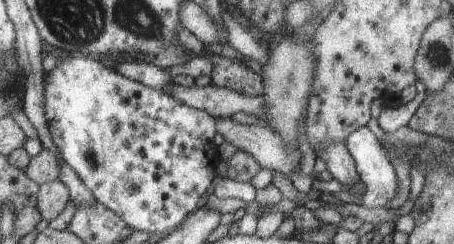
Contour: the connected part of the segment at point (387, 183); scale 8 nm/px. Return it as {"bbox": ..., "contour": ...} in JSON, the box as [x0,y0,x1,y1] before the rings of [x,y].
{"bbox":[344,125,398,209],"contour":[[[366,125],[358,128],[351,137],[346,138],[344,144],[354,160],[356,172],[358,172],[358,176],[360,176],[362,186],[364,187],[360,198],[354,198],[354,202],[344,202],[344,204],[362,205],[370,209],[385,208],[386,204],[392,202],[396,198],[396,194],[398,194],[398,178],[396,177],[394,166],[392,166],[391,161],[386,156],[385,147]]]}

